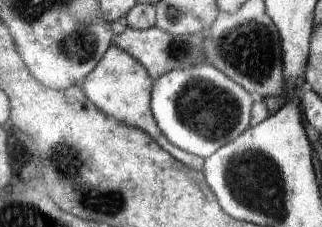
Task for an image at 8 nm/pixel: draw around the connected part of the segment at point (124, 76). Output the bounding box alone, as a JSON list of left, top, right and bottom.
[80,46,205,171]

